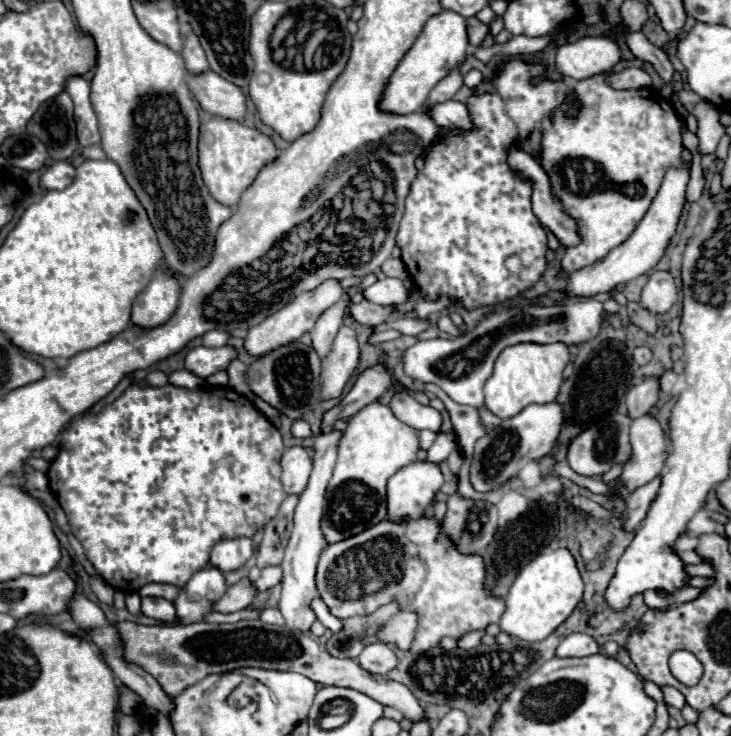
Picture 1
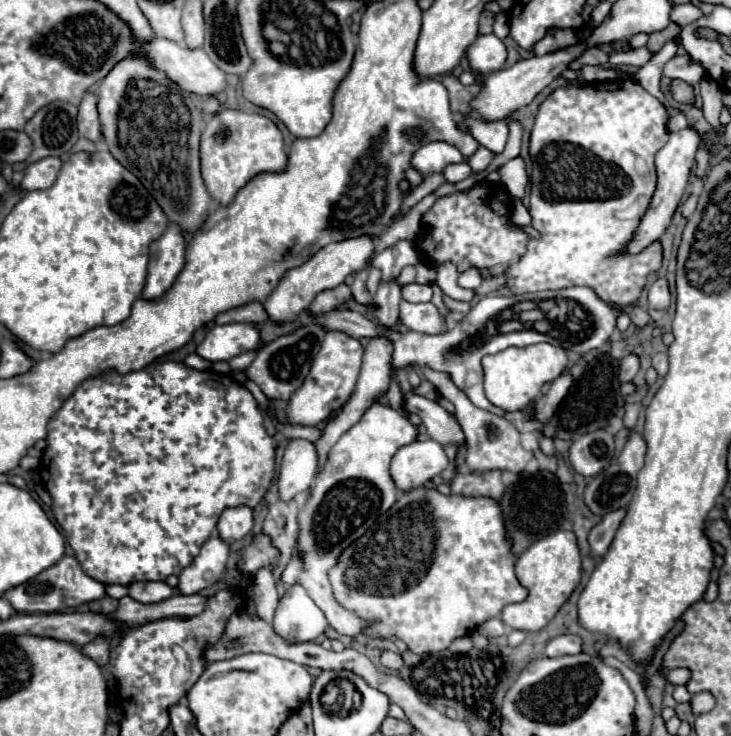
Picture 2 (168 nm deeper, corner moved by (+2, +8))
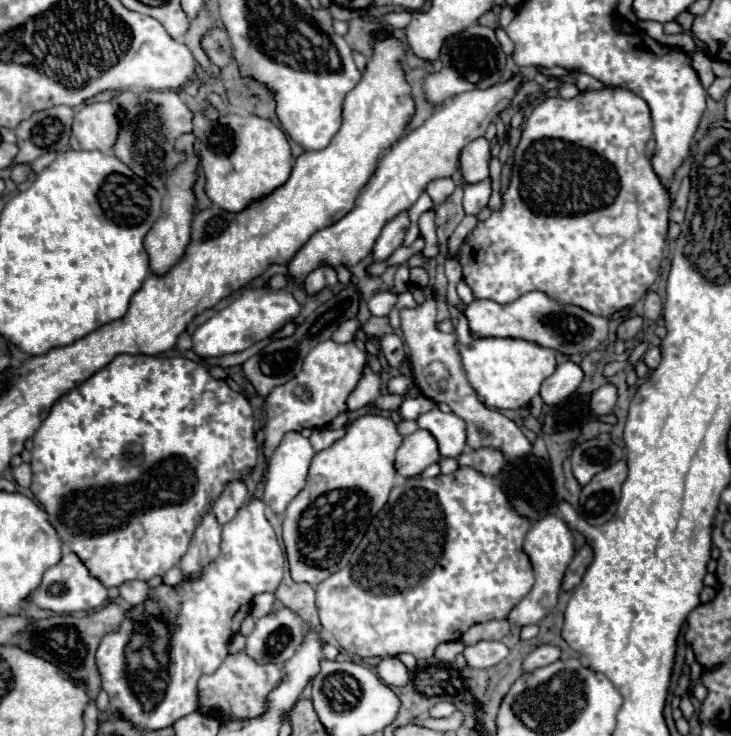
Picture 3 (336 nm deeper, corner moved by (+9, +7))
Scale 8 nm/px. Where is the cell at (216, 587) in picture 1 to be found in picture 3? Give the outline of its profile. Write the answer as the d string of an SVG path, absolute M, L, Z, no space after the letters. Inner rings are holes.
M209 512L199 522L187 554L181 558L181 570L187 576L199 576L203 568L219 554L221 544L221 524L217 522L215 514Z

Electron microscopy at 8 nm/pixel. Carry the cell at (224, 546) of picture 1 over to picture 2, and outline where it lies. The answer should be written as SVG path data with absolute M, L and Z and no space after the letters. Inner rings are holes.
M232 507L226 509L218 521L218 537L226 543L242 541L252 533L252 509L250 507Z

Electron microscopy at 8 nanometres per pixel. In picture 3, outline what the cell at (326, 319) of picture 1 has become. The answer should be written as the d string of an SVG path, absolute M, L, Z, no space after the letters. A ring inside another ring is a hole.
M321 264L319 268L315 268L313 272L309 272L305 276L305 290L307 294L317 294L321 292L323 288L327 286L335 286L337 284L337 274L335 274L335 268L327 266L327 264Z

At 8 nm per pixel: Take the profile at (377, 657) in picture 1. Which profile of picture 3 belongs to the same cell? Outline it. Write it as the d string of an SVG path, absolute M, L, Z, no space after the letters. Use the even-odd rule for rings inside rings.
M383 658L377 666L377 672L389 686L405 686L409 682L409 670L399 658Z

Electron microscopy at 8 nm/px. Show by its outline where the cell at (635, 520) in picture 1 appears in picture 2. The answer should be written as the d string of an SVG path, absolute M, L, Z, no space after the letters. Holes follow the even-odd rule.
M620 507L616 511L610 511L608 515L604 515L600 519L600 523L590 531L588 535L588 541L590 541L590 549L592 549L592 555L602 559L602 555L608 551L612 539L614 539L614 533L618 531L624 515L626 515L628 507Z

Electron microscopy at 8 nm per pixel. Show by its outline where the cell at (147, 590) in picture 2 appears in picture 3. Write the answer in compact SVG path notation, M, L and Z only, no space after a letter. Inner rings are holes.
M131 580L131 582L125 582L119 586L119 592L121 592L121 598L135 606L135 604L141 604L145 598L147 598L147 582L143 580Z

